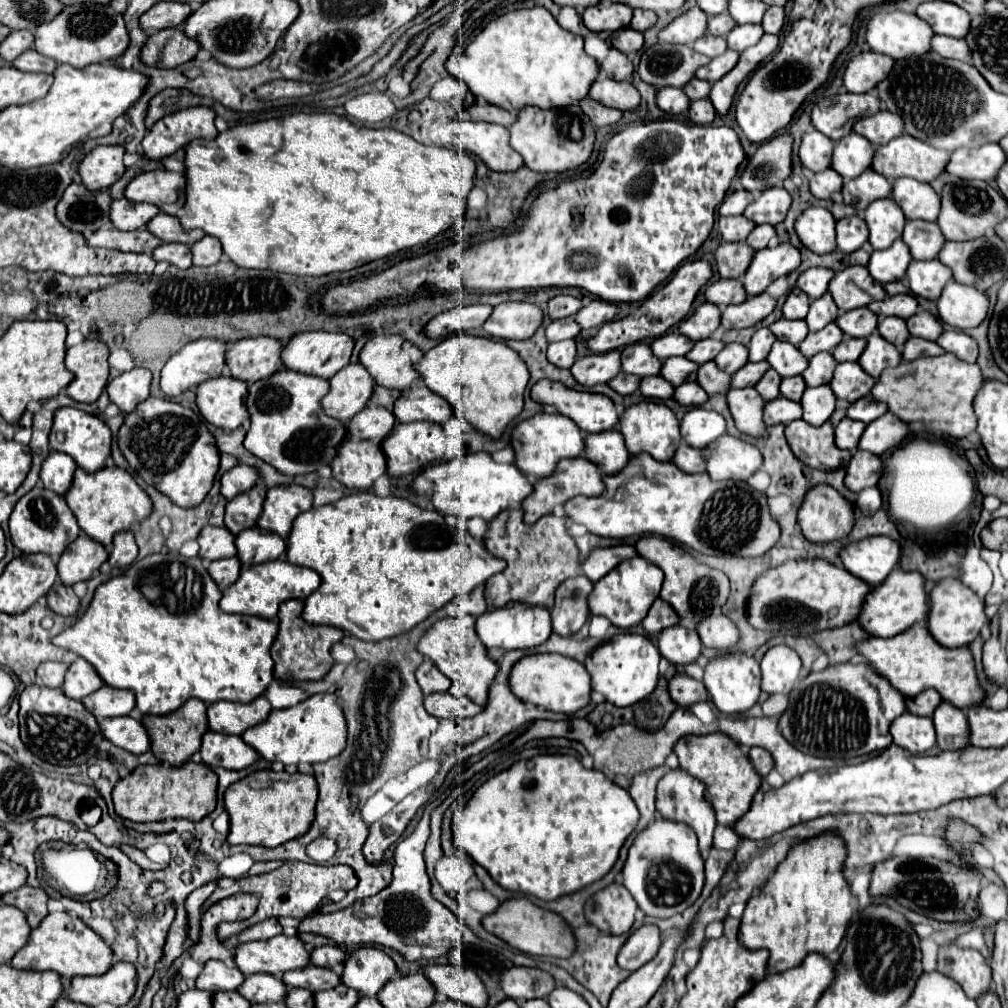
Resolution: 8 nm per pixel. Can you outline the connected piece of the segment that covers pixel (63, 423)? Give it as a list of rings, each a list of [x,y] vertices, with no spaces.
[[[77,408],[57,410],[53,420],[53,430],[51,430],[51,448],[69,454],[77,462],[77,466],[83,468],[85,472],[97,472],[105,468],[105,460],[111,458],[111,442],[113,442],[111,430],[99,416],[87,414]]]

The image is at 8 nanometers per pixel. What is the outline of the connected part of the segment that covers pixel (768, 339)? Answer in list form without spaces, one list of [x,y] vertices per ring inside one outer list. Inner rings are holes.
[[[759,328],[749,342],[749,362],[765,360],[773,342],[775,342],[775,336],[771,334],[771,330],[769,328]]]

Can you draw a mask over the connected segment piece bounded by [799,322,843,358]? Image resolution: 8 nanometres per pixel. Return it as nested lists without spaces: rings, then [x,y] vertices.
[[[833,322],[827,324],[823,330],[819,332],[811,332],[807,334],[807,338],[799,344],[799,350],[811,358],[817,352],[831,352],[843,338],[843,332],[839,330],[839,326],[835,326]]]

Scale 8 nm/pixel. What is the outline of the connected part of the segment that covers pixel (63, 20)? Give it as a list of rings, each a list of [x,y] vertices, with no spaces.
[[[93,2],[65,6],[51,22],[39,24],[33,36],[33,48],[39,54],[63,64],[71,64],[73,68],[83,68],[101,60],[113,60],[121,56],[129,44],[123,16],[107,4]]]

